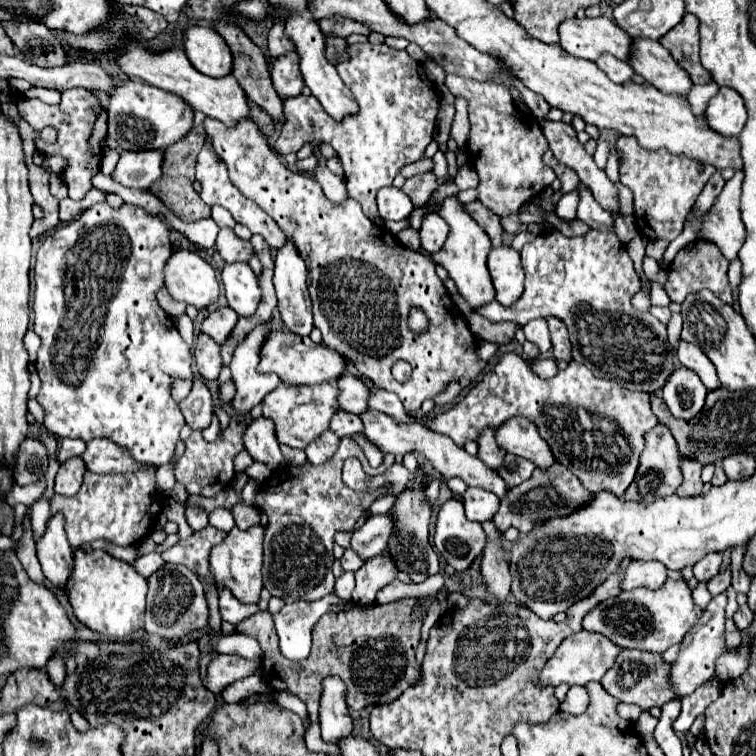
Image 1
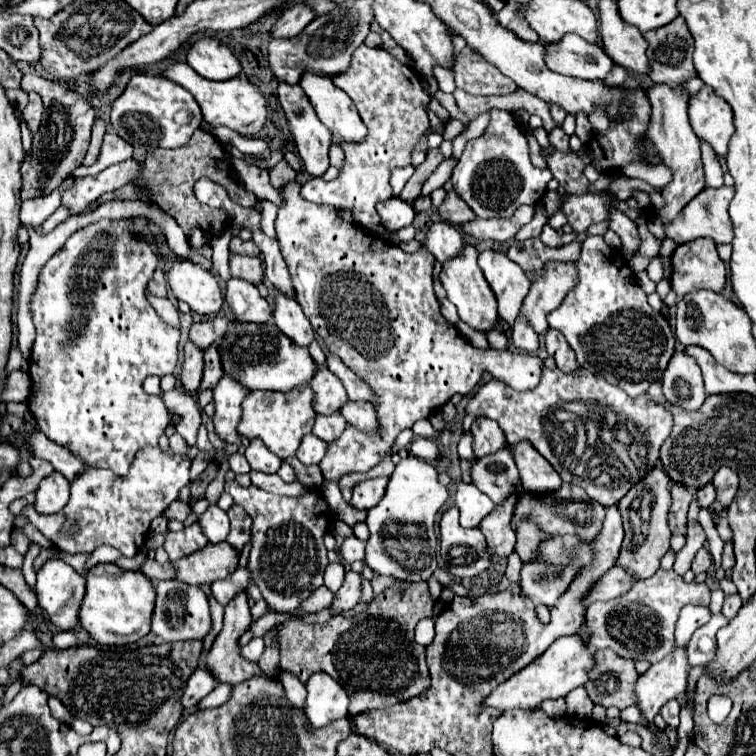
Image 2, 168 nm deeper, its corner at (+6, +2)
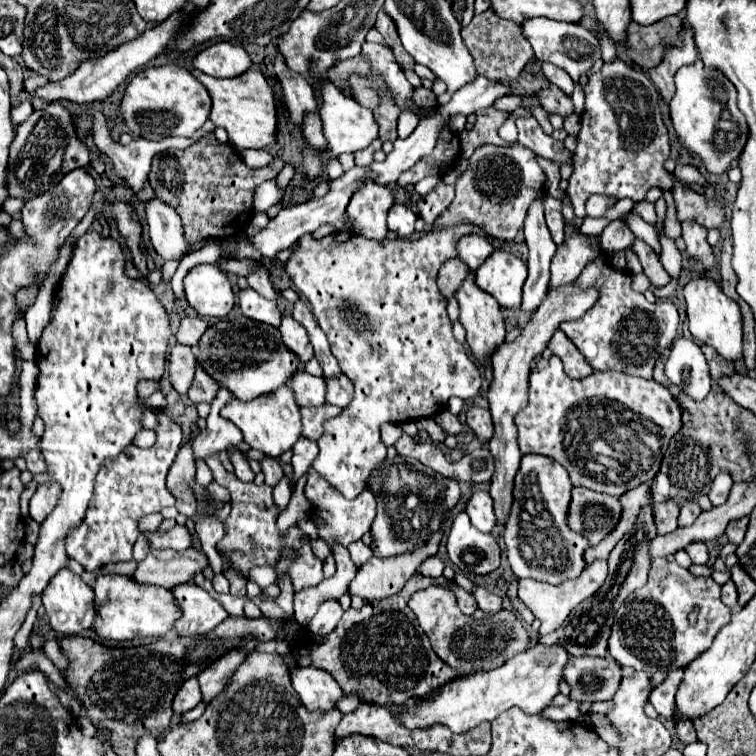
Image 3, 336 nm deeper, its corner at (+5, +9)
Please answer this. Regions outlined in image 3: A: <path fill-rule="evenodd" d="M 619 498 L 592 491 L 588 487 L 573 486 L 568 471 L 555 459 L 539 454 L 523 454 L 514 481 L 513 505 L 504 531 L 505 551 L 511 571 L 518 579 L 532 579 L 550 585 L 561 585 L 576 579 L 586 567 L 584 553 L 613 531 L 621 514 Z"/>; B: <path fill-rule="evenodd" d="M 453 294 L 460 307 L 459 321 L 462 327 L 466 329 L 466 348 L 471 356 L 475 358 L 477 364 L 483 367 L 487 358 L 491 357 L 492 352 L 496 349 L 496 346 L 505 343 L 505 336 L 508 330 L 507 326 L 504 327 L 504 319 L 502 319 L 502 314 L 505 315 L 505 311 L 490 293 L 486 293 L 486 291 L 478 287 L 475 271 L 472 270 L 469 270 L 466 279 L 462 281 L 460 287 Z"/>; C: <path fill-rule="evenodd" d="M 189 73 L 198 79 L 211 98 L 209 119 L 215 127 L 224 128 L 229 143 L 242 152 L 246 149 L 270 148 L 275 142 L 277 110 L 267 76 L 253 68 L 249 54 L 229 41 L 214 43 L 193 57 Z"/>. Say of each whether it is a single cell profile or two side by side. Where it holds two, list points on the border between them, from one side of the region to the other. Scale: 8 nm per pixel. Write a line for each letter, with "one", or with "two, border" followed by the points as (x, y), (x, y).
A: two, border (572, 485), (567, 507), (566, 524), (572, 530), (579, 533), (589, 545)
B: one
C: two, border (192, 67), (216, 77), (236, 76), (248, 68), (252, 68)

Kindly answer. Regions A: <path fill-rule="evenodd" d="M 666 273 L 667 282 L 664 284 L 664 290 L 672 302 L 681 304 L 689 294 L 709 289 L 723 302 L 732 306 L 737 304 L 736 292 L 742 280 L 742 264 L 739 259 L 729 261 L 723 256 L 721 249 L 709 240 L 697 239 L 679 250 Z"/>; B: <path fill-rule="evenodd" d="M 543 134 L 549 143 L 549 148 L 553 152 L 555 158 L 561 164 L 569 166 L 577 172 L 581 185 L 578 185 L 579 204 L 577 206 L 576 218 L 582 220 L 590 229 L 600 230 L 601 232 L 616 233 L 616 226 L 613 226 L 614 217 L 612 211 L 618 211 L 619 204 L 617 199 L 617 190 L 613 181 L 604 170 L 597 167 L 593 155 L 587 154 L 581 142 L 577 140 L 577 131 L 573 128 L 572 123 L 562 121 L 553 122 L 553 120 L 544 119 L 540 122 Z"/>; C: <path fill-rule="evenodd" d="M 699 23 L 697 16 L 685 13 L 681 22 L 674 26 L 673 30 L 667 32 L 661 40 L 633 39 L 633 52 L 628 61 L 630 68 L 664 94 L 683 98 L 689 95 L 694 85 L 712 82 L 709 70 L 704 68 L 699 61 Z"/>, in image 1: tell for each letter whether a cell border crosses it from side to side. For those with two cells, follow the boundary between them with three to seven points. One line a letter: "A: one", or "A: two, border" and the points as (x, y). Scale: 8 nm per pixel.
A: two, border (730, 261), (727, 269), (727, 281), (735, 292)
B: two, border (582, 182), (592, 196), (610, 212)
C: two, border (658, 40), (689, 74), (693, 85)

